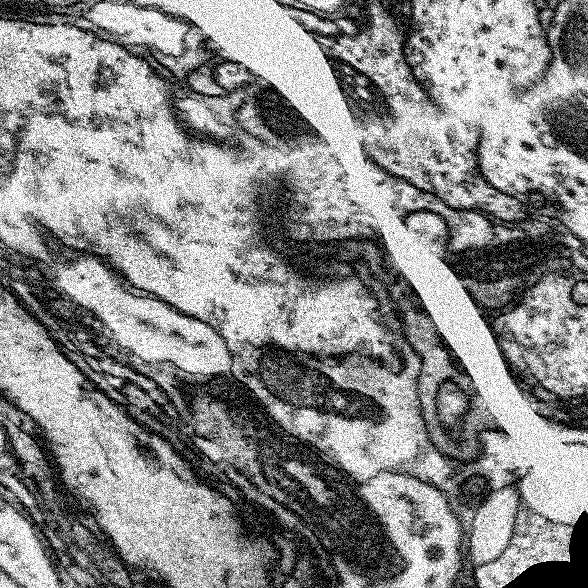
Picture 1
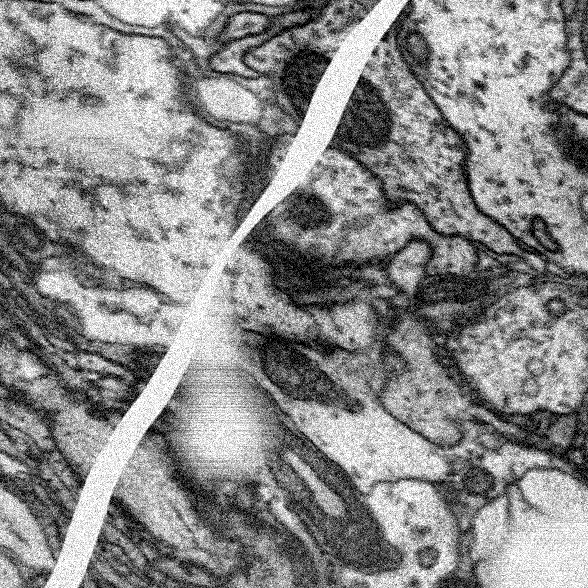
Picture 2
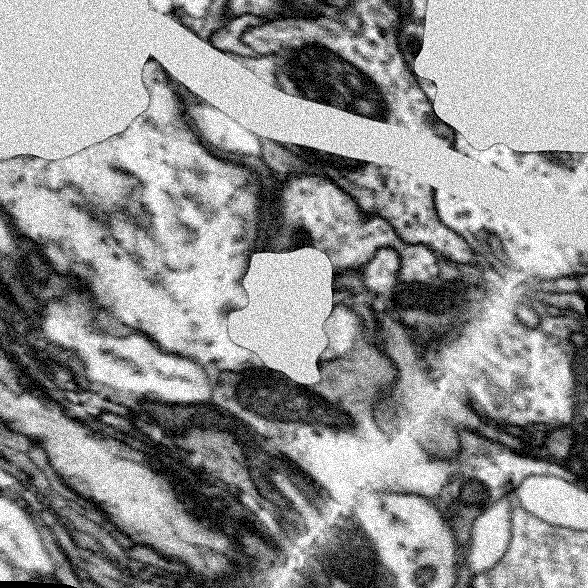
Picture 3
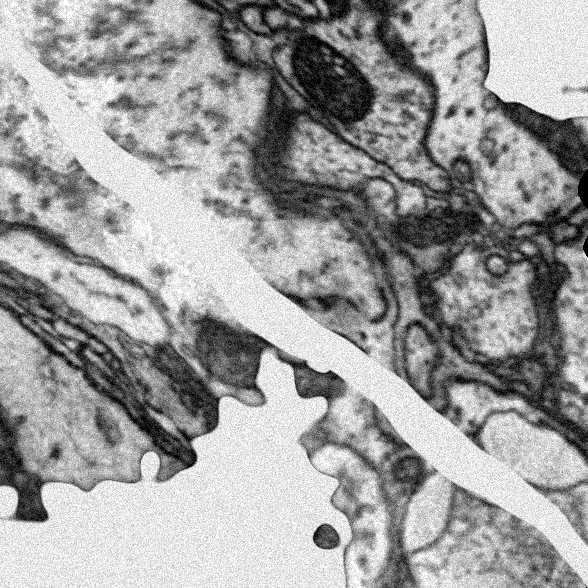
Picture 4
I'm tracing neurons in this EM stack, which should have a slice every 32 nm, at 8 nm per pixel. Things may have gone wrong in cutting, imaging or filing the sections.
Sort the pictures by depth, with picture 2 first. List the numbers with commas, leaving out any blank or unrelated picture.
2, 3, 1, 4

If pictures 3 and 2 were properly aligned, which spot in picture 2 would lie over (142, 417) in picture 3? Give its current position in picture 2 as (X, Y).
(145, 375)

